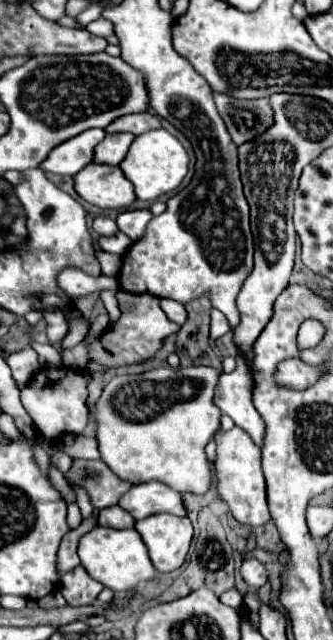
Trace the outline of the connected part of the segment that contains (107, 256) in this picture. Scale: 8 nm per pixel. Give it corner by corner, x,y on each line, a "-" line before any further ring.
92,235
94,237
94,251
96,251
96,259
98,259
98,263
100,263
100,267
102,267
102,273
104,275
118,275
118,269
120,269
120,261
122,261
122,257
120,255
112,255
112,253
104,253
102,249
98,249
96,247
96,235

